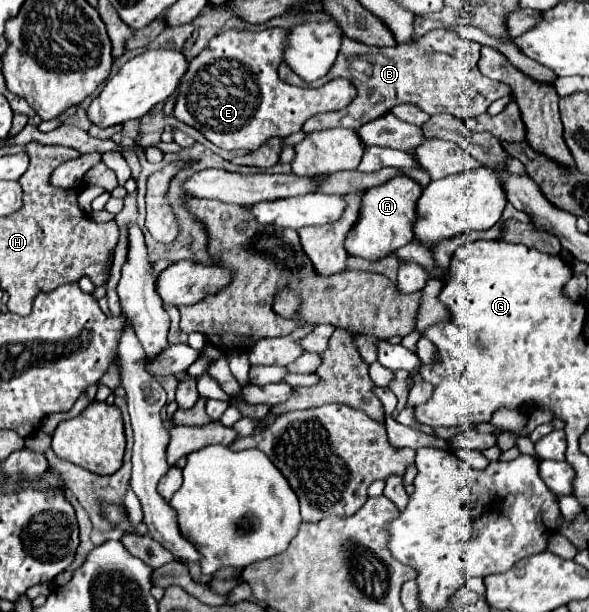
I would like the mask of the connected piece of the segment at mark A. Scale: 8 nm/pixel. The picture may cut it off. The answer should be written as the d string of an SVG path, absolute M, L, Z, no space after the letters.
M395 176L381 186L369 188L361 196L361 210L357 222L351 226L345 248L351 256L367 258L367 260L381 260L387 254L395 252L397 248L409 244L413 240L413 222L415 222L415 202L421 196L421 186L407 178Z

